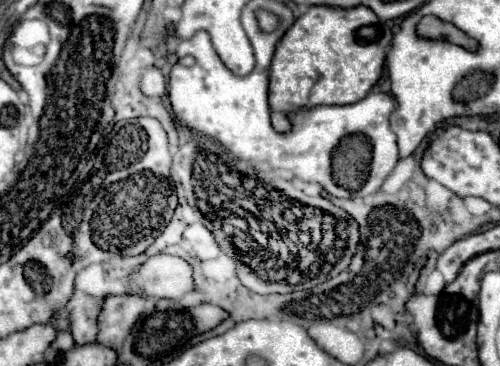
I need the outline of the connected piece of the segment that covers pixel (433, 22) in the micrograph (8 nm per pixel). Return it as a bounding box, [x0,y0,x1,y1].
[418,16,476,50]

